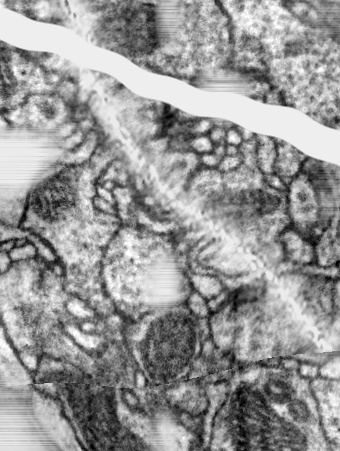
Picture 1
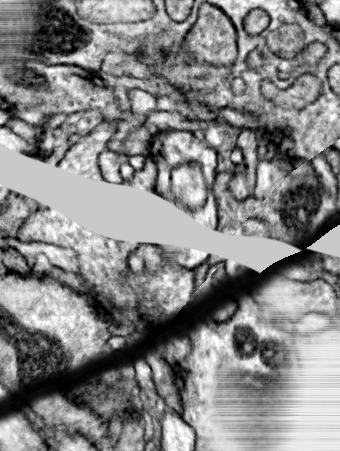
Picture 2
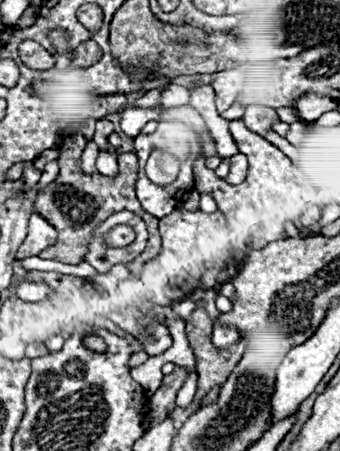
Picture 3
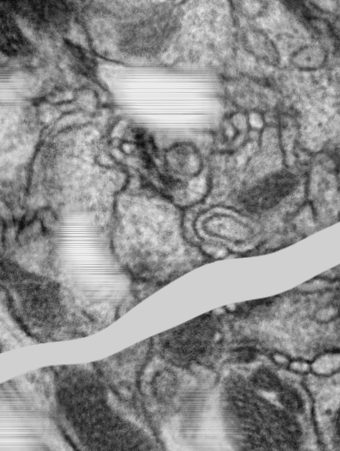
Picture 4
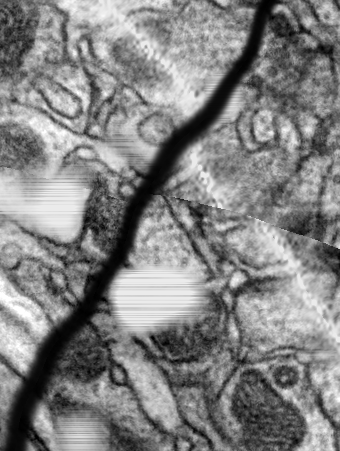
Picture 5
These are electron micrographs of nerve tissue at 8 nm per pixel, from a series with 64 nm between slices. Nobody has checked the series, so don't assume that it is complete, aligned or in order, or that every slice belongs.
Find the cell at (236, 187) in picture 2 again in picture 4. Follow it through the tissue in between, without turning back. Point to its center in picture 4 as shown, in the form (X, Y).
(243, 155)

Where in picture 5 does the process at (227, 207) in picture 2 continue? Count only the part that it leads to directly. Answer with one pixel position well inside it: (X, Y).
(226, 171)

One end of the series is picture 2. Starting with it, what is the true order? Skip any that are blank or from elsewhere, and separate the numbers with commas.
2, 3, 4, 1, 5

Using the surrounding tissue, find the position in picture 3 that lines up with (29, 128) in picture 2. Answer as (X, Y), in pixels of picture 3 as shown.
(317, 122)

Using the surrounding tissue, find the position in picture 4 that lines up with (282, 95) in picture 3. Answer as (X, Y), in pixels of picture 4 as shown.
(58, 77)

